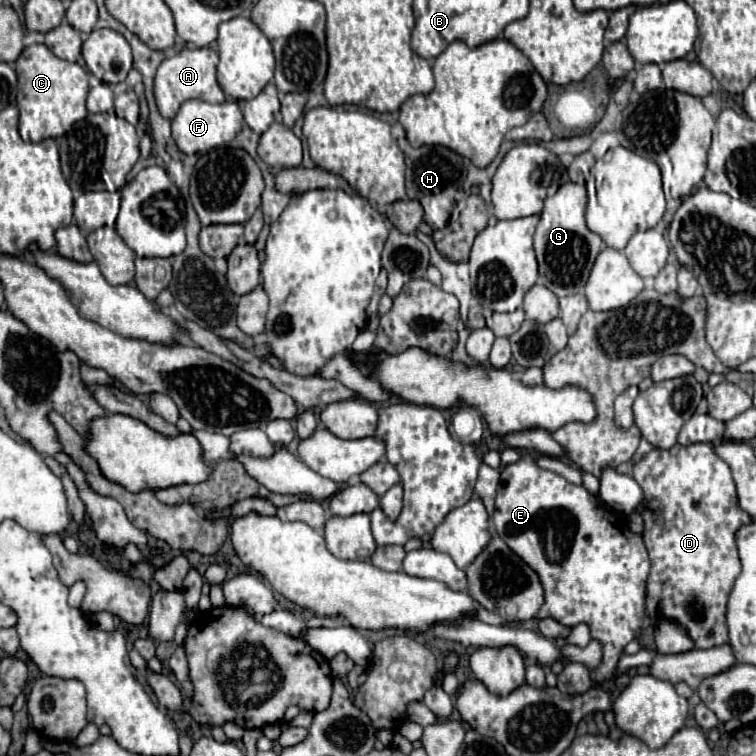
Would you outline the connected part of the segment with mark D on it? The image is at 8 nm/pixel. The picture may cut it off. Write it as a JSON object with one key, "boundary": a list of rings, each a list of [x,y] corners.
{"boundary":[[[694,443],[694,445],[674,445],[672,449],[654,449],[648,455],[642,457],[642,461],[638,461],[634,465],[634,475],[632,475],[640,487],[644,489],[644,503],[642,503],[642,517],[644,517],[644,545],[648,549],[650,555],[650,575],[648,575],[648,587],[646,587],[646,615],[652,619],[672,619],[678,621],[682,627],[686,627],[686,631],[690,633],[690,637],[694,639],[698,649],[710,649],[710,647],[718,647],[728,643],[728,627],[726,627],[726,597],[730,595],[732,583],[736,581],[736,577],[740,575],[740,559],[738,559],[738,551],[736,551],[736,541],[734,541],[734,533],[750,523],[750,515],[746,511],[740,509],[738,505],[738,497],[736,497],[736,487],[734,487],[734,479],[730,473],[728,463],[724,463],[714,451],[712,451],[712,443]]]}

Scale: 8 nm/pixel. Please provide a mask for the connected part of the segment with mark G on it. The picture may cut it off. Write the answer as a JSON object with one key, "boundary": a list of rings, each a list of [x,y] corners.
{"boundary":[[[568,181],[556,191],[556,195],[544,201],[544,209],[540,213],[540,223],[534,233],[534,251],[540,267],[538,283],[548,287],[556,297],[584,291],[584,283],[588,281],[592,263],[602,249],[602,239],[586,227],[586,203],[586,187]]]}

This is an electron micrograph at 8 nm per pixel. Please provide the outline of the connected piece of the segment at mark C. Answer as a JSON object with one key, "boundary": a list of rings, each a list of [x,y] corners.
{"boundary":[[[30,45],[16,61],[18,73],[18,129],[24,141],[38,143],[48,137],[60,137],[76,121],[86,117],[88,73],[78,65],[58,59],[46,45]]]}

